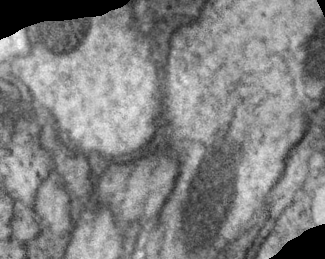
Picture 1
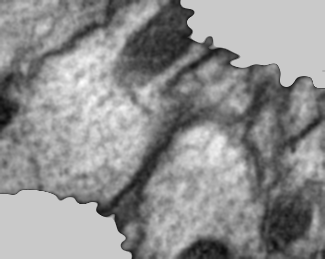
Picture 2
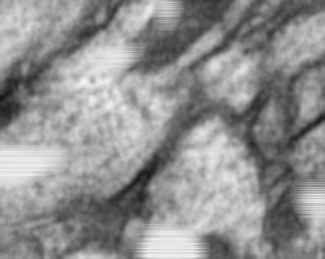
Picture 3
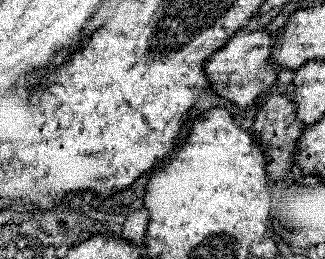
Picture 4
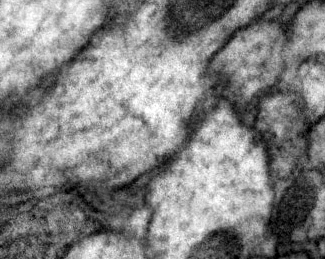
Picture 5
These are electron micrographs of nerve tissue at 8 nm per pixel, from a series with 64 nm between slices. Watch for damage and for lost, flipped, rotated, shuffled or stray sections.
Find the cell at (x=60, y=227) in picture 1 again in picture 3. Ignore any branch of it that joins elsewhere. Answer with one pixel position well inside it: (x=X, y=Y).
(x=310, y=104)

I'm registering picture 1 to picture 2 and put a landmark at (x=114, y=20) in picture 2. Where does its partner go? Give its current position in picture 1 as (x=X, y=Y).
(x=258, y=202)

